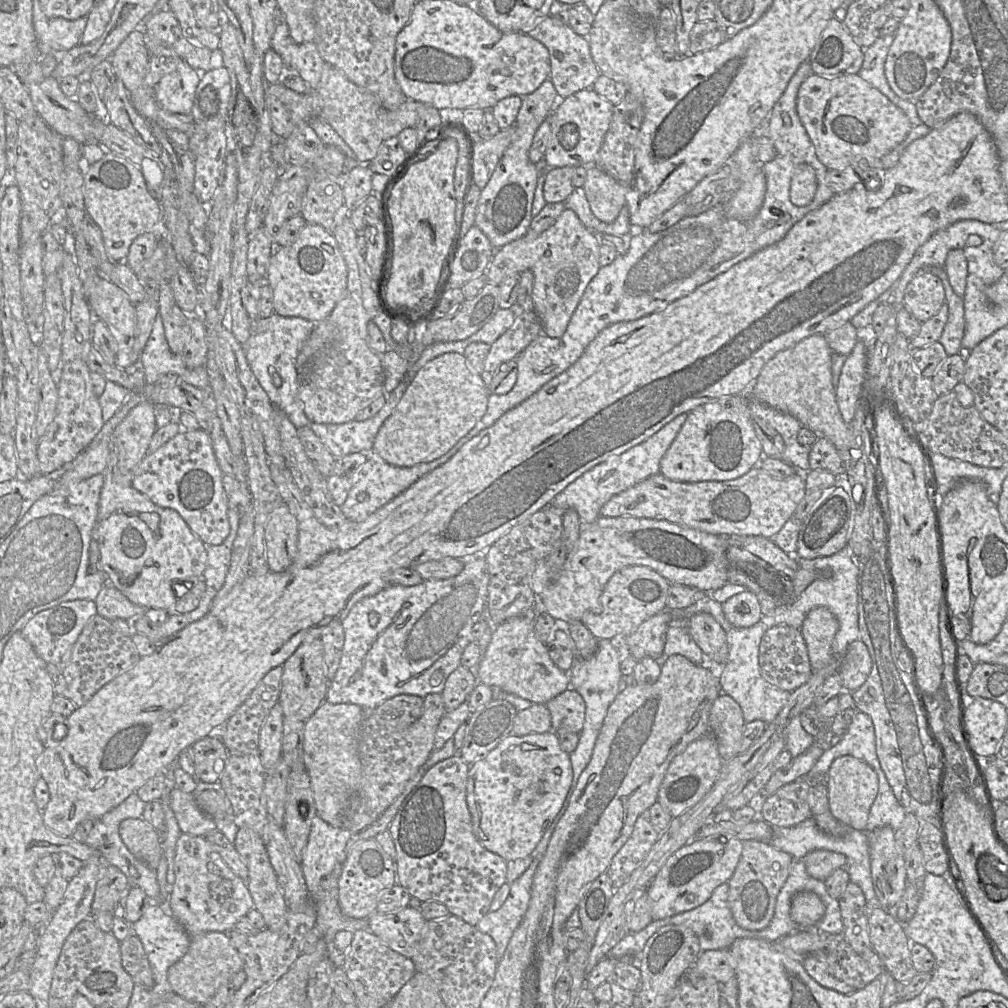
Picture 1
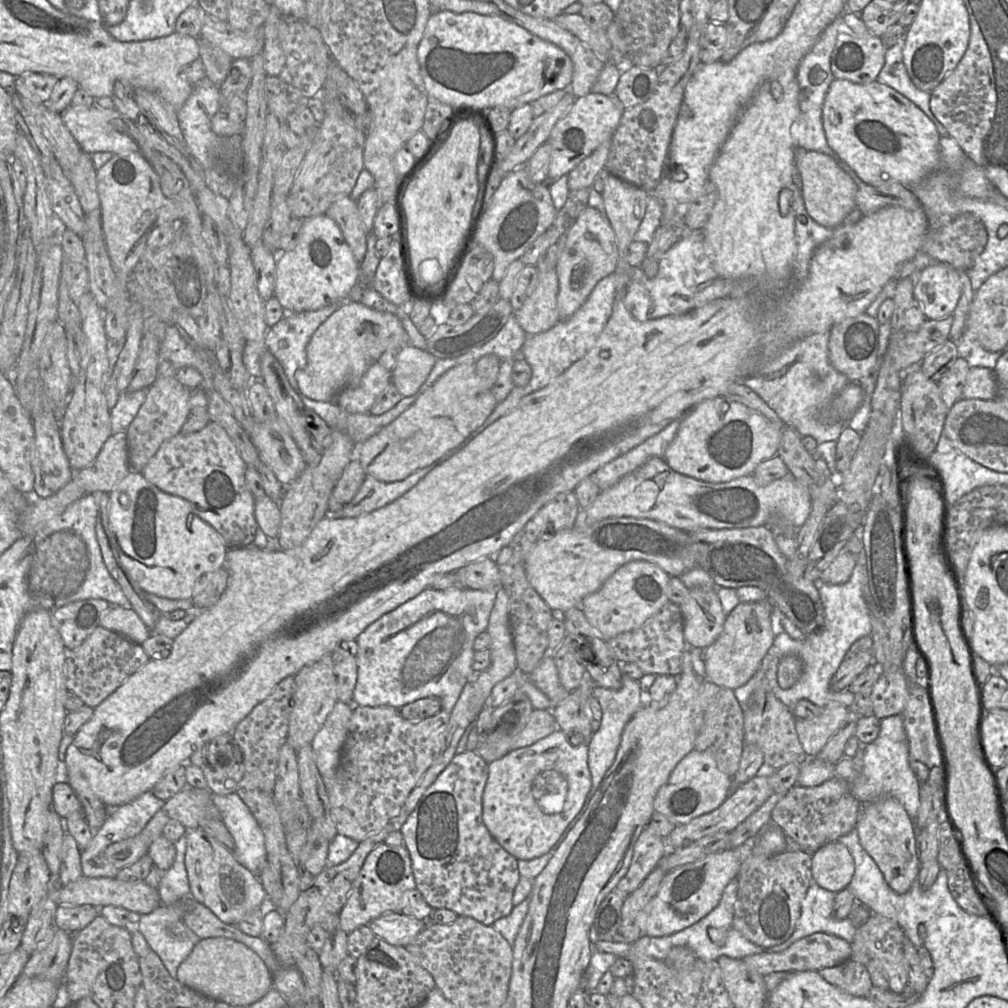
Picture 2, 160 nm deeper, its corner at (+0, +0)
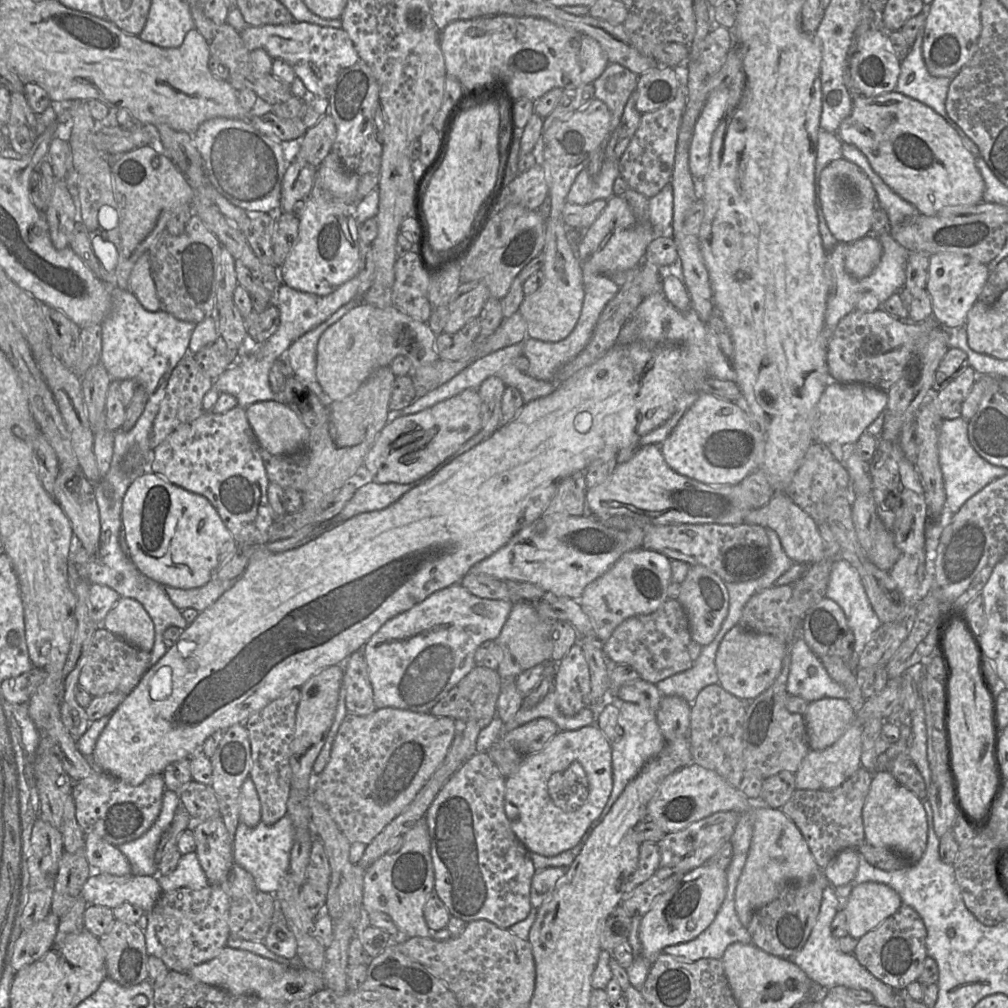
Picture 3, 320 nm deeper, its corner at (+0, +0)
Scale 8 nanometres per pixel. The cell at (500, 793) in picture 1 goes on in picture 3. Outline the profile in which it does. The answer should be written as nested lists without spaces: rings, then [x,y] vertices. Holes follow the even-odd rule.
[[[595,724],[584,726],[573,731],[558,731],[542,750],[526,755],[518,770],[506,778],[504,797],[505,813],[513,832],[529,852],[534,852],[545,857],[553,857],[562,853],[563,851],[575,847],[580,843],[583,843],[583,838],[589,830],[591,824],[598,819],[603,812],[611,794],[612,788],[612,747],[610,741],[605,737],[602,731]]]

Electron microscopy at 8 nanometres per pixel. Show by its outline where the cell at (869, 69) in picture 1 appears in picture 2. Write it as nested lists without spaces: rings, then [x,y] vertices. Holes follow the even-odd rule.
[[[904,39],[886,49],[885,63],[876,81],[887,85],[917,105],[934,123],[938,120],[930,109],[931,92],[918,89],[910,79],[903,62]]]

